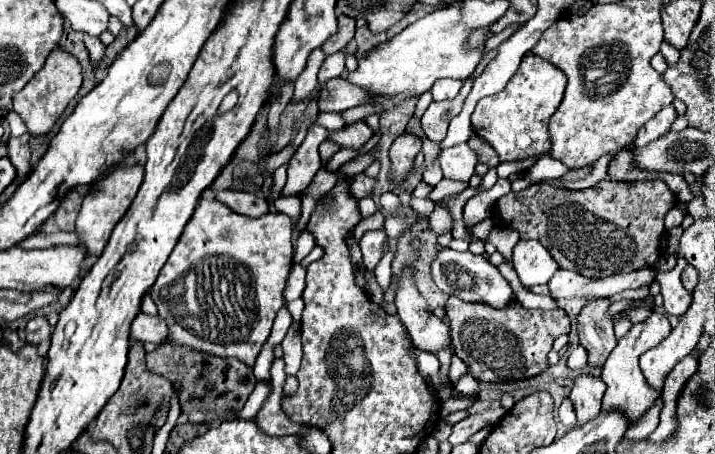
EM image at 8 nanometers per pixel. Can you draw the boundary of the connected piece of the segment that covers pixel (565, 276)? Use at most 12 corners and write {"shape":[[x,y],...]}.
{"shape":[[649,268],[597,280],[557,270],[547,286],[557,298],[591,300],[651,284]]}

